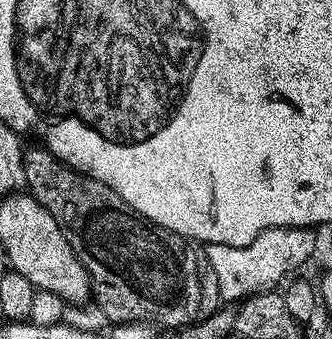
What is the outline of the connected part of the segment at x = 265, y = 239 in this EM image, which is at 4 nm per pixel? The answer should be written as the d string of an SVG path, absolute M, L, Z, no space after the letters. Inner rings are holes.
M265 229L256 239L244 247L228 247L227 244L208 244L203 246L202 255L209 270L217 279L219 296L223 300L238 301L256 292L273 290L282 277L300 266L308 257L304 246L294 245L293 230ZM214 251L214 255L212 255ZM220 251L220 255L216 255Z

